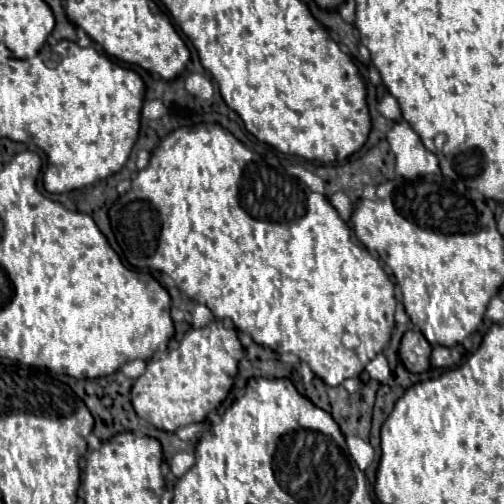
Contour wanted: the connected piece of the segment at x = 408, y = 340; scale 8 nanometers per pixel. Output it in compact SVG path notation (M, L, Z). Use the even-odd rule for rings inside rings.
M410 329L404 333L400 343L400 359L410 373L422 373L430 365L430 343L418 329Z

